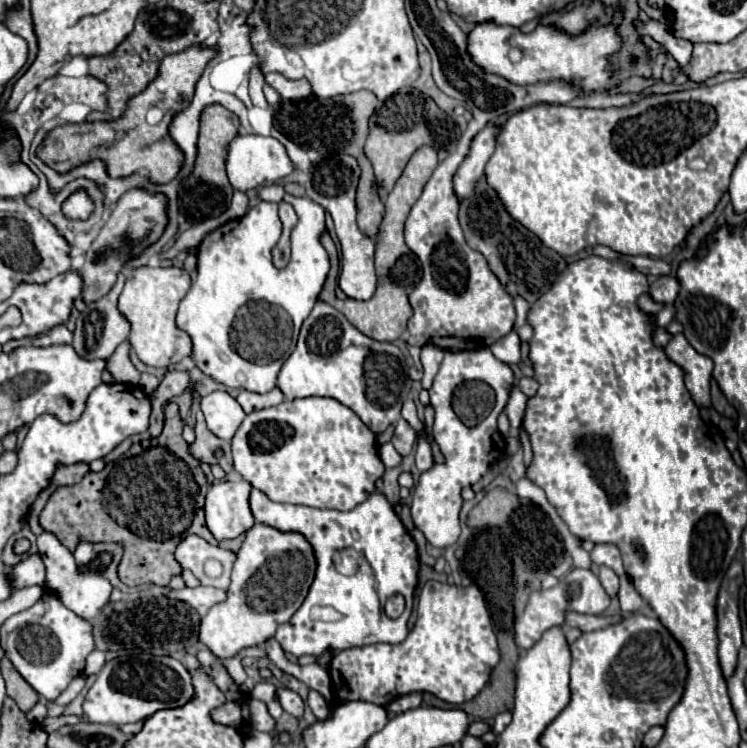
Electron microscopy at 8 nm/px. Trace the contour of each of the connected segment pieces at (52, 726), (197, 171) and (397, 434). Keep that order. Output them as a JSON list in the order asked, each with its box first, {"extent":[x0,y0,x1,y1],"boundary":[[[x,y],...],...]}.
[{"extent":[41,715,80,732],"boundary":[[[61,715],[59,717],[47,717],[41,726],[46,732],[53,732],[64,725],[75,725],[80,718],[74,715]]]},{"extent":[180,104,240,224],"boundary":[[[210,104],[200,114],[200,136],[198,136],[198,152],[196,152],[194,170],[180,188],[182,210],[190,224],[218,216],[230,206],[230,198],[234,190],[230,188],[230,182],[226,180],[224,158],[226,158],[226,144],[238,134],[238,126],[240,126],[238,116],[220,104]]]},{"extent":[392,418,416,456],"boundary":[[[402,418],[396,422],[394,436],[392,436],[392,444],[394,444],[394,448],[398,450],[398,454],[402,454],[402,456],[410,454],[410,450],[412,450],[414,444],[416,444],[416,432],[414,432],[414,430],[408,426],[408,422],[402,420]]]}]

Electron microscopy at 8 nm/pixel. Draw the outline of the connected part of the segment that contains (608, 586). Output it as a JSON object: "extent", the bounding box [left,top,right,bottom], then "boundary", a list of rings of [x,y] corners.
{"extent":[598,566,618,596],"boundary":[[[600,566],[598,578],[600,578],[604,590],[606,590],[610,596],[616,596],[616,594],[618,594],[618,576],[616,576],[608,566]]]}

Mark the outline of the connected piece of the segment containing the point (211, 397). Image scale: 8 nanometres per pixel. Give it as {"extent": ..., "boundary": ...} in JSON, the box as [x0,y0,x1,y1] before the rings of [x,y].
{"extent":[200,392,246,440],"boundary":[[[212,392],[204,396],[200,406],[208,428],[222,440],[230,440],[246,416],[242,406],[226,392]]]}

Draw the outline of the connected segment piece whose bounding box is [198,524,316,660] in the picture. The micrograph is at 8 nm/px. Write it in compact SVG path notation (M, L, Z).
M254 524L246 532L246 540L238 550L238 558L232 570L232 584L228 588L228 598L222 604L210 608L210 612L202 618L198 640L220 660L234 656L238 650L246 646L260 646L266 638L274 636L278 624L292 618L292 614L304 602L312 580L316 576L316 556L312 544L298 532L282 532L266 524Z

